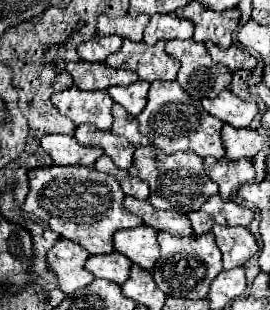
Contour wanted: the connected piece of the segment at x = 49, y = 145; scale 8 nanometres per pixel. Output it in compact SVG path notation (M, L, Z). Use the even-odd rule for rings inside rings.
M46 135L40 141L42 149L52 157L58 165L84 165L92 167L96 159L102 155L98 147L82 147L76 143L72 135Z

